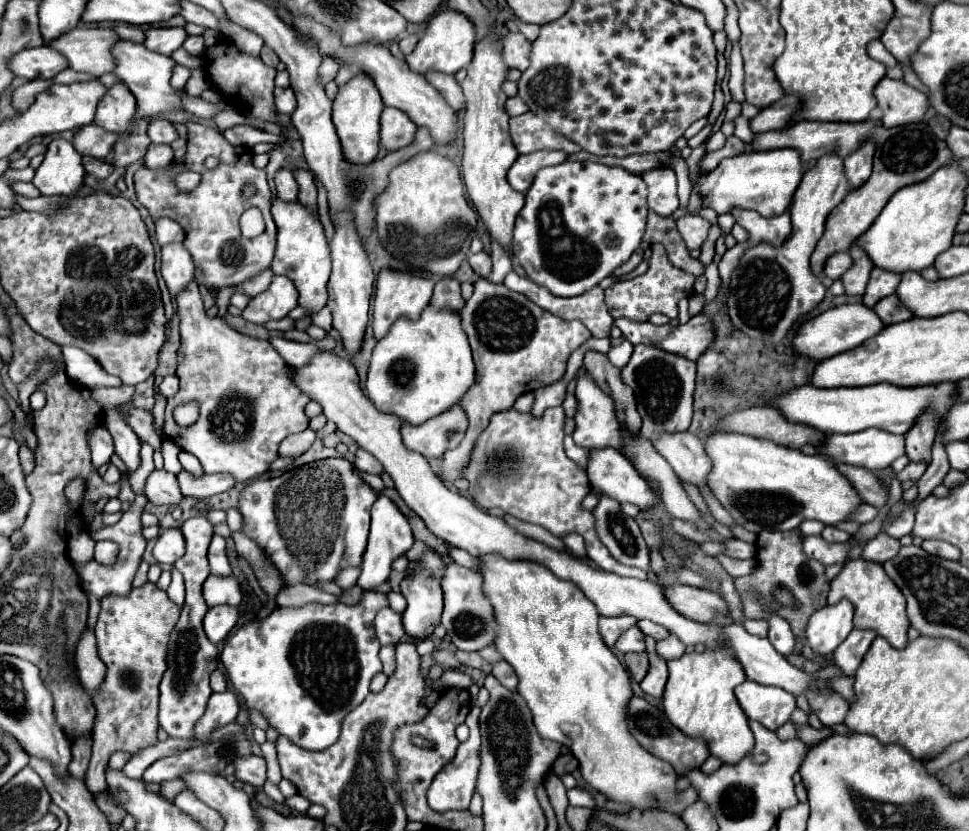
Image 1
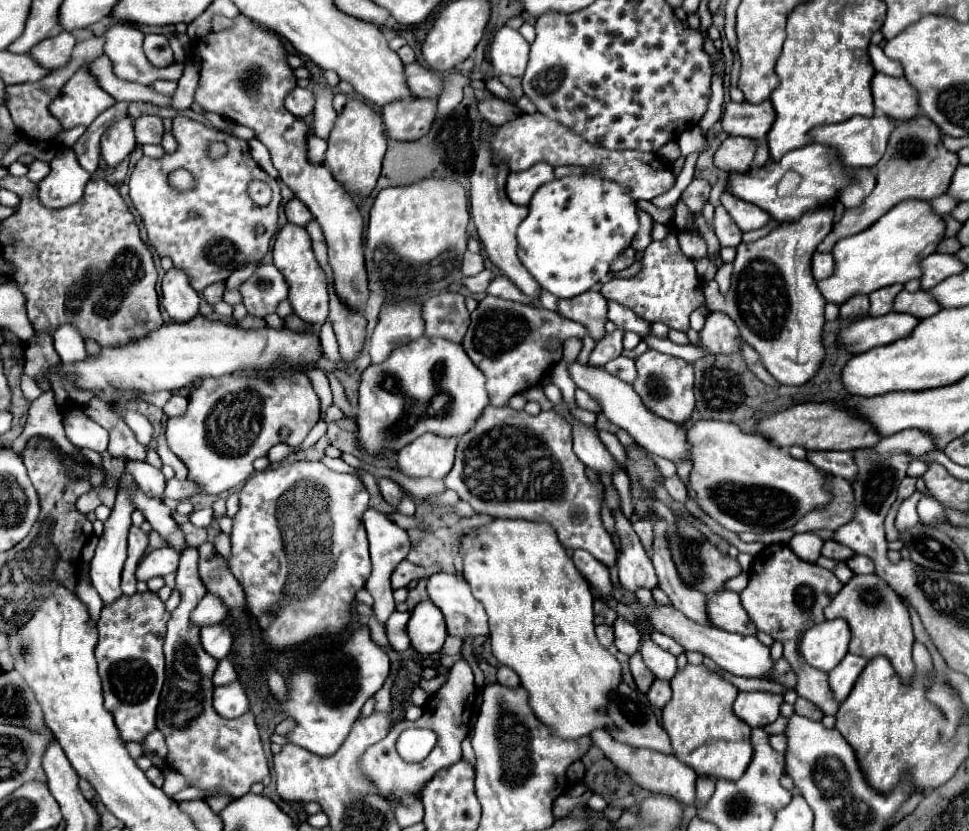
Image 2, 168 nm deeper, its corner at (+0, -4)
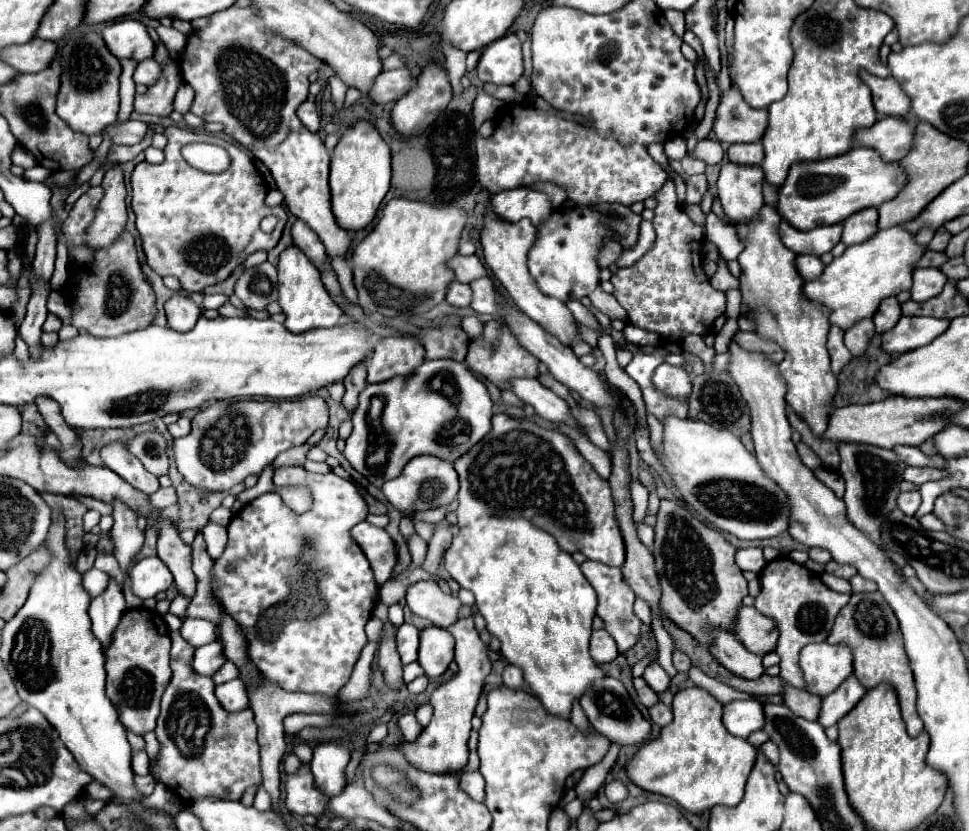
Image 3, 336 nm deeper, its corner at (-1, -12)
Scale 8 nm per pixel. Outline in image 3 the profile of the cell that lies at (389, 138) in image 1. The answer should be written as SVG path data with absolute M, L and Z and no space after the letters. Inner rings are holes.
M428 64L422 74L416 78L416 84L396 102L392 110L392 122L396 130L404 136L420 134L426 126L430 126L442 110L446 110L448 102L452 100L452 88L448 80L448 72L440 64Z

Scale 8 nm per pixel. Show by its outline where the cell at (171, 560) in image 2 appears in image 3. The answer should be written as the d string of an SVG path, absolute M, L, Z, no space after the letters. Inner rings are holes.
M158 556L138 560L130 568L128 578L130 578L130 590L142 600L154 598L158 592L166 592L174 582L168 566Z

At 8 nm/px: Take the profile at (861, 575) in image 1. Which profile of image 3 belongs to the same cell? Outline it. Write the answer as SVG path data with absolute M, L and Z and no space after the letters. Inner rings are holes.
M880 592L852 594L848 606L844 606L844 610L840 610L840 614L836 616L834 628L826 642L850 646L850 650L854 654L854 676L866 690L870 690L878 684L890 684L896 690L898 702L902 708L902 718L908 726L910 736L918 736L924 730L924 724L916 712L914 676L912 676L912 670L908 664L908 656L904 652L900 626L898 626L896 616L892 614L892 608L884 602Z

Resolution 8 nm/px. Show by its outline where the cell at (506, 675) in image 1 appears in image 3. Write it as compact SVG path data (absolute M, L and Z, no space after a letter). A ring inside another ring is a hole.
M508 664L508 666L506 666L506 670L504 670L502 678L504 678L504 686L514 688L514 690L516 690L516 688L520 688L520 686L524 684L522 670L520 670L518 666L512 666L512 664Z

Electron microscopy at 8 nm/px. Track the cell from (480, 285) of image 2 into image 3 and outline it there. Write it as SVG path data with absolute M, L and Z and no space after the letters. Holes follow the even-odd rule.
M452 280L450 284L448 284L448 304L452 304L452 306L458 306L458 308L462 308L462 306L470 306L470 298L472 298L472 290L470 290L470 286L468 284L462 284L462 282L456 282L456 280Z

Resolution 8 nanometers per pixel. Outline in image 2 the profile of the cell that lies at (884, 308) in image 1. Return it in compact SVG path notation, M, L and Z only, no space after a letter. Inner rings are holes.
M901 290L893 302L893 312L905 312L905 314L911 314L915 318L927 318L935 312L939 312L939 304L923 290L919 292L907 292L907 290Z

